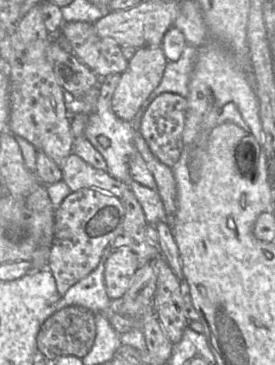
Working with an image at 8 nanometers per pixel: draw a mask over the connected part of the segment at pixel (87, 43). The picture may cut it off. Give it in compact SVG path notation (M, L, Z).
M64 22L59 33L71 45L71 53L100 79L126 70L129 61L123 56L121 47L110 39L100 37L94 23Z

